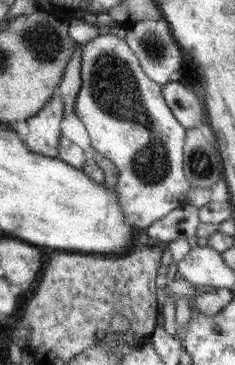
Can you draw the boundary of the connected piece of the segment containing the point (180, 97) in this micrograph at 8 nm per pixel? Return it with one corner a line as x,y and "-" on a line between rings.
170,81
166,85
161,85
161,92
175,118
186,129
207,123
204,102
196,97
194,91
178,81

